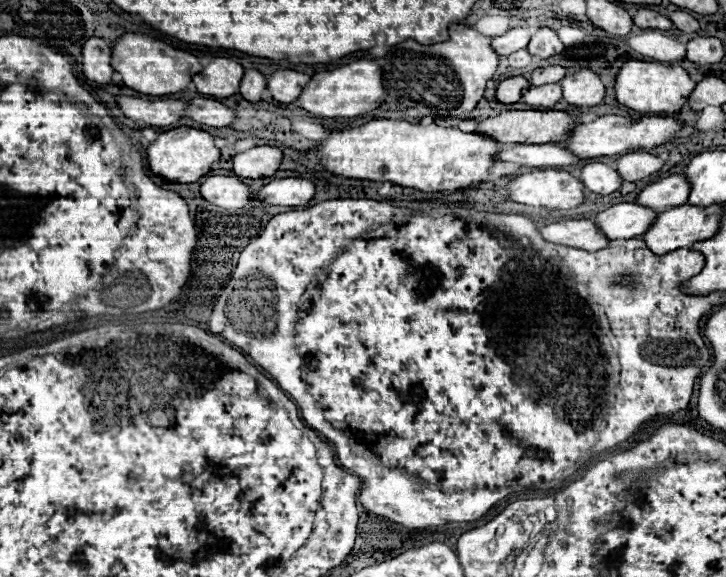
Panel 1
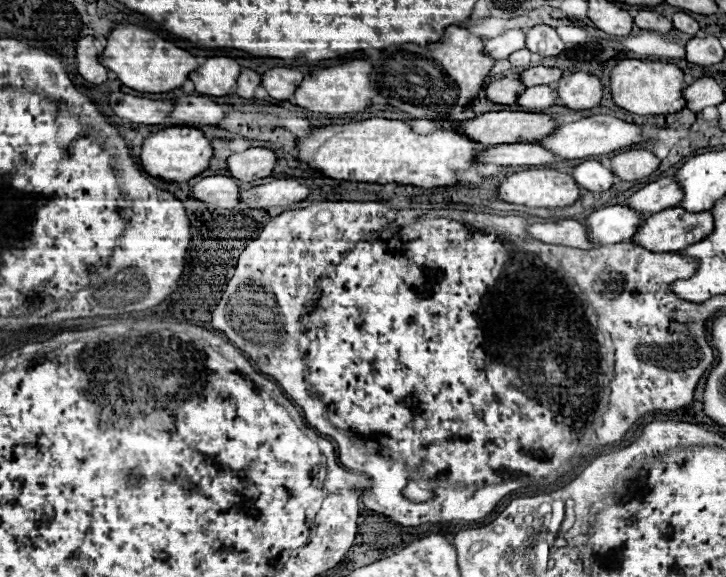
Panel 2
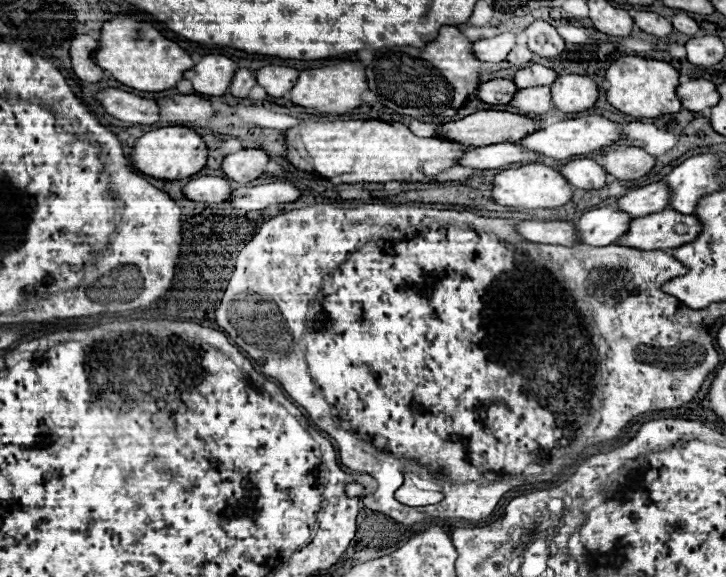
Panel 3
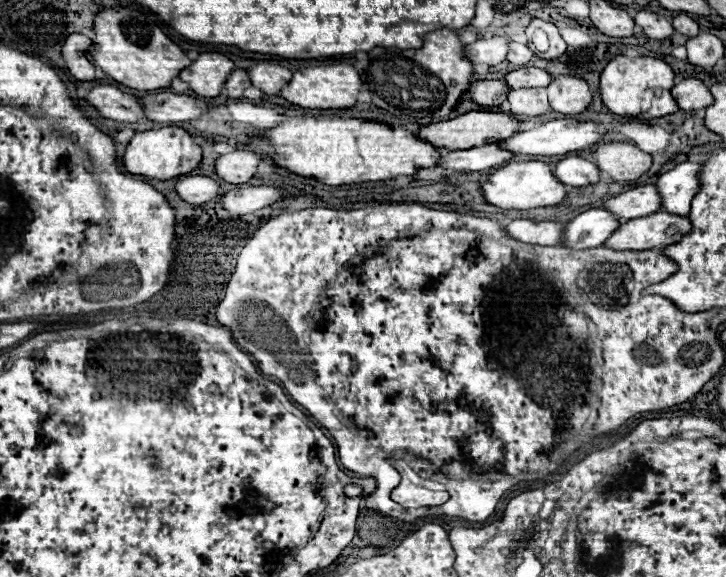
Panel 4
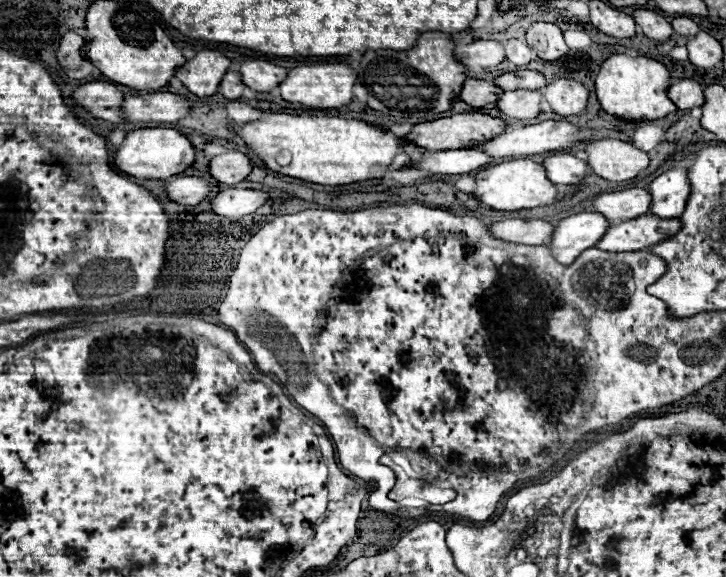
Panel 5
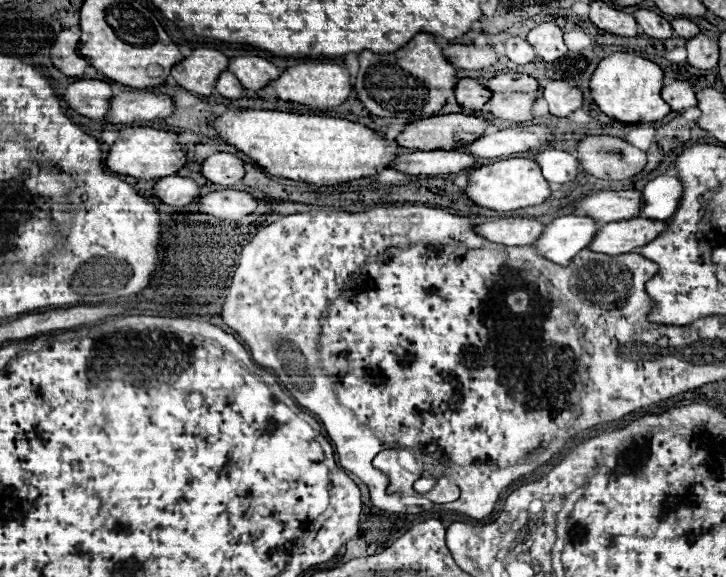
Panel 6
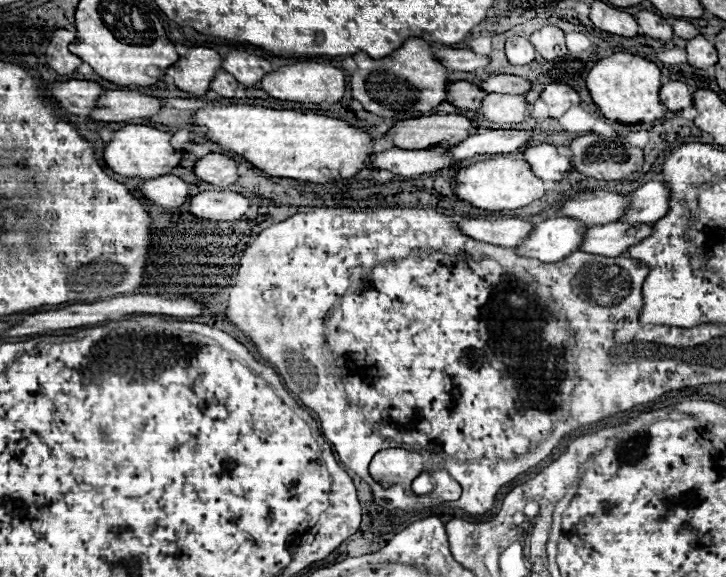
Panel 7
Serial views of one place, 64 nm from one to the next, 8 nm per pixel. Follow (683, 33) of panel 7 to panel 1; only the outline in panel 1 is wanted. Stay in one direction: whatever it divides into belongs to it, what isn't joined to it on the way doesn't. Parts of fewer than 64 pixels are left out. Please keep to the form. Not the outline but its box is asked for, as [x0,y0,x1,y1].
[670,12,700,32]

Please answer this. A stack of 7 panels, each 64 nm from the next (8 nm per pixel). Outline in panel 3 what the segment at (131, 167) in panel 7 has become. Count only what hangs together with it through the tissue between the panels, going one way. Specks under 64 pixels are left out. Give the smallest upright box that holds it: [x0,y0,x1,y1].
[132,126,208,180]

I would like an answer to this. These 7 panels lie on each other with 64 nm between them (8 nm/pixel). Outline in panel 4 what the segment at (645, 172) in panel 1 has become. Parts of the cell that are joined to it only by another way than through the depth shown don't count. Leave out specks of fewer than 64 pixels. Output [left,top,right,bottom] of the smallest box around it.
[594,142,652,182]

